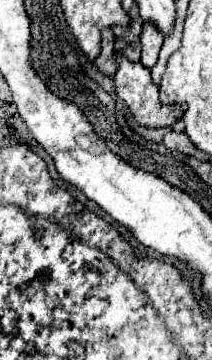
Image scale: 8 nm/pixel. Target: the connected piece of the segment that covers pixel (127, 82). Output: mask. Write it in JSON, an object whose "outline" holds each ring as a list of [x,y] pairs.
{"outline":[[[118,54],[118,64],[118,72],[114,74],[116,94],[130,106],[138,124],[148,128],[172,126],[184,114],[184,106],[160,102],[158,86],[152,82],[146,66],[130,62],[124,54]]]}

